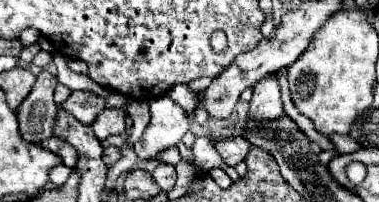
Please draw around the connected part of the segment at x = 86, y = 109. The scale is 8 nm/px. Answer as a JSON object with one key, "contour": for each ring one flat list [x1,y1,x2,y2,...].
{"contour":[[72,91,72,95,62,107,70,111,80,123,92,125,98,113,104,111,106,101,102,101,100,95,92,95,92,91]]}

